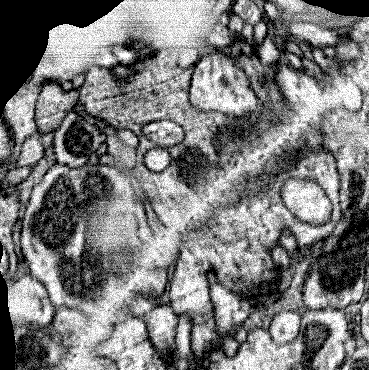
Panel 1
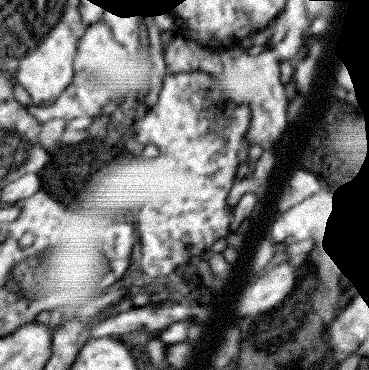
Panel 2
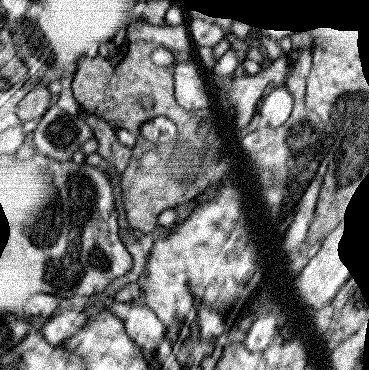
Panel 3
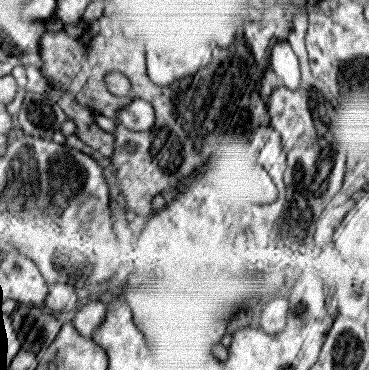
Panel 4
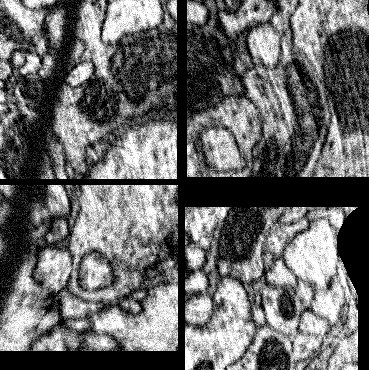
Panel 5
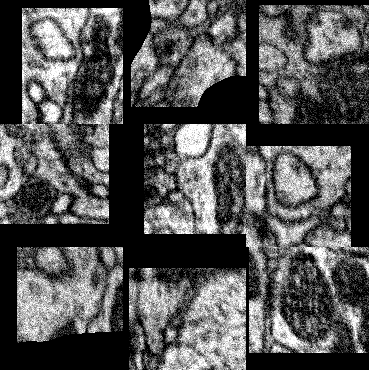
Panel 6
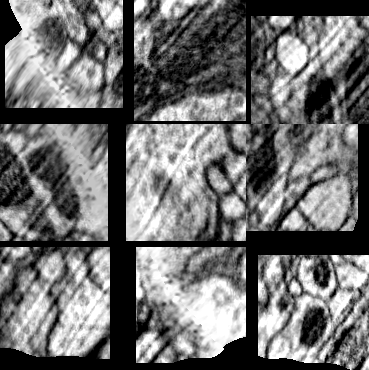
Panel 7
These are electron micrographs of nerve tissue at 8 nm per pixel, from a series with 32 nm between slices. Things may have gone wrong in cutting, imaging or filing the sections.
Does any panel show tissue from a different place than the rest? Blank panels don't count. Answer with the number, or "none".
2

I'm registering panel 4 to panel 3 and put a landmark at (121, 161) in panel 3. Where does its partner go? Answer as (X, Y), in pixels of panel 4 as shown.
(101, 145)

